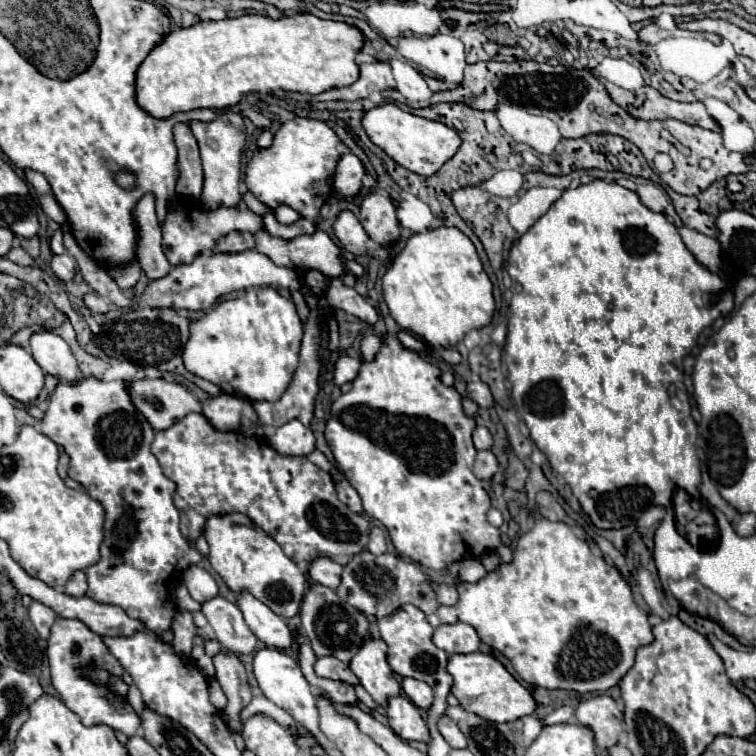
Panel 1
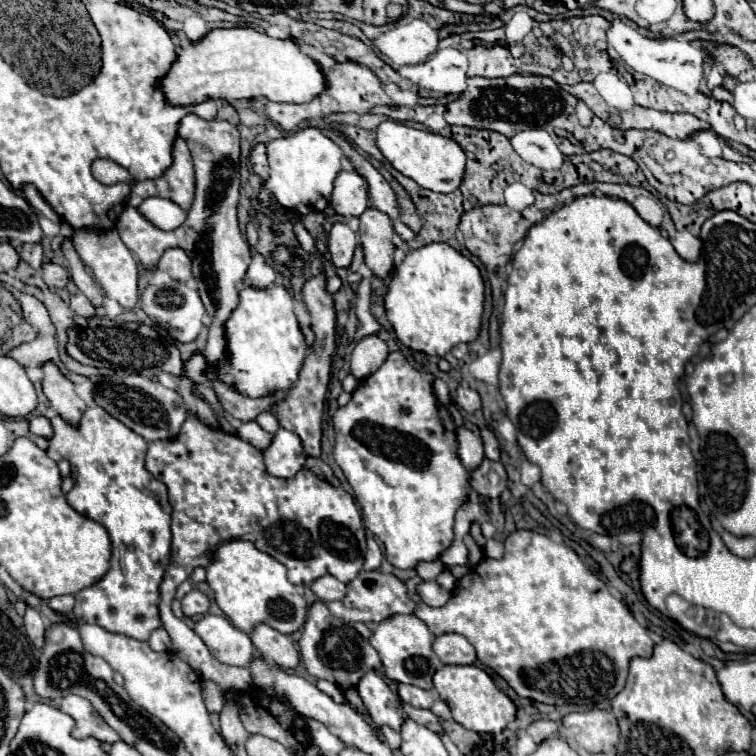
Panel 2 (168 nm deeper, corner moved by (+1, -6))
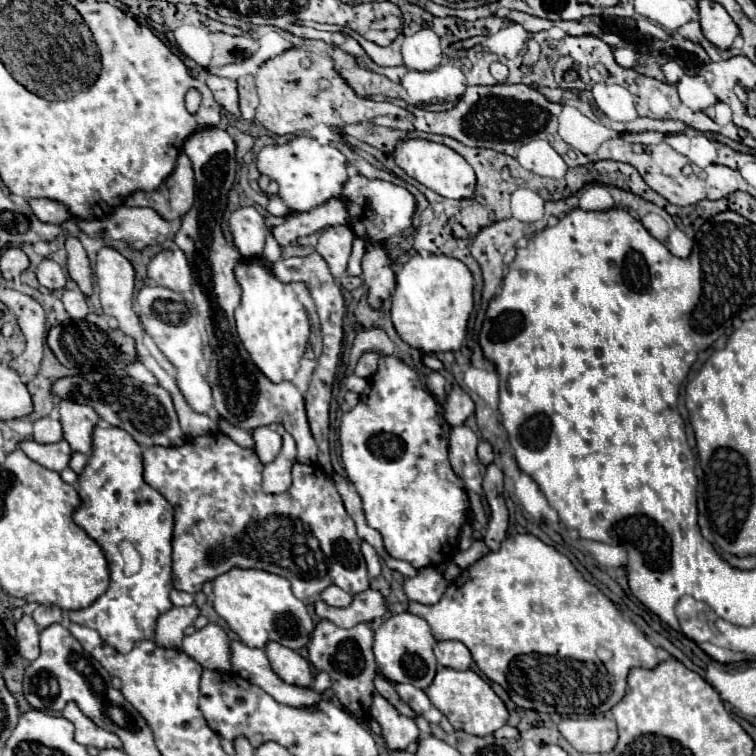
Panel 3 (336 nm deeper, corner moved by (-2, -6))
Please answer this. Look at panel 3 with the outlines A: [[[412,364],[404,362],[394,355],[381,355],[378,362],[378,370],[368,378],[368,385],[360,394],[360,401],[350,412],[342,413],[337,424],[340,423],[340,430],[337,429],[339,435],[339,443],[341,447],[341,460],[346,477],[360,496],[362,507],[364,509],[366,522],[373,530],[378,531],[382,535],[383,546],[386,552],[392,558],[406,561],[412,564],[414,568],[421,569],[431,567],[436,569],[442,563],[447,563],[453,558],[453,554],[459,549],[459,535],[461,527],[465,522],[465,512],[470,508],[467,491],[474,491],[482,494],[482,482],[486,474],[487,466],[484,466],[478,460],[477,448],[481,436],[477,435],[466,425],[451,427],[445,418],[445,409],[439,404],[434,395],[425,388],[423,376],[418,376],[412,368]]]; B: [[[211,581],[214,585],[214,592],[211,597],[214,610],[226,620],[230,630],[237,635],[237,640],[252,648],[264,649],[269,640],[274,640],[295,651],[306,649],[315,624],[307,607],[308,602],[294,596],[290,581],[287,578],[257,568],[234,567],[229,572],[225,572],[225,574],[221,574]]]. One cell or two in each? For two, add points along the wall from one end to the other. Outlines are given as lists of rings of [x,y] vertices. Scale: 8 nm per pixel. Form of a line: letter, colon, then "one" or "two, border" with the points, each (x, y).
A: two, border (451, 427), (448, 434), (449, 464), (467, 490)
B: one

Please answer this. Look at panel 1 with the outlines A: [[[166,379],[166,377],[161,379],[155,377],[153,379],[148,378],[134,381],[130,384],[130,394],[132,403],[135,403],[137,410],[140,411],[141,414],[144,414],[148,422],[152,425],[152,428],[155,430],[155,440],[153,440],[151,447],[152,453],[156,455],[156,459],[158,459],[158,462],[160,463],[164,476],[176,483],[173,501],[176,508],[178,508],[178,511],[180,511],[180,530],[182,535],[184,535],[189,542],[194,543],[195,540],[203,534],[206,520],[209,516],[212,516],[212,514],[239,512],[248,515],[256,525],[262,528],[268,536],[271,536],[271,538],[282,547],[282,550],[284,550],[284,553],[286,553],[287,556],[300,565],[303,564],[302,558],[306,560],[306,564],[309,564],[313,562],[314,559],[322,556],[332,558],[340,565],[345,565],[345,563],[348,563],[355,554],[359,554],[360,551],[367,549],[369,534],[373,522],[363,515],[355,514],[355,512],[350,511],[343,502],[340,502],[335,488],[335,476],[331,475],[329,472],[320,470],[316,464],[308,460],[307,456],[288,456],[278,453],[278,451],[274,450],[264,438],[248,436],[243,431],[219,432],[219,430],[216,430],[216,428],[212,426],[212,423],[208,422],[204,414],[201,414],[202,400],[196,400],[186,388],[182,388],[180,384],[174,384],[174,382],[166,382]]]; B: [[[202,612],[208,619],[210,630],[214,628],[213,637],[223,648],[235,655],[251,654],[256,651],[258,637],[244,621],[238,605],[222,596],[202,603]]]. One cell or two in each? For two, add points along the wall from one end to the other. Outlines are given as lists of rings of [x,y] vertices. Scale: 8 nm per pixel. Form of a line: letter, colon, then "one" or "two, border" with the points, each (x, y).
A: two, border (200, 413), (190, 412), (170, 427), (155, 431)
B: one

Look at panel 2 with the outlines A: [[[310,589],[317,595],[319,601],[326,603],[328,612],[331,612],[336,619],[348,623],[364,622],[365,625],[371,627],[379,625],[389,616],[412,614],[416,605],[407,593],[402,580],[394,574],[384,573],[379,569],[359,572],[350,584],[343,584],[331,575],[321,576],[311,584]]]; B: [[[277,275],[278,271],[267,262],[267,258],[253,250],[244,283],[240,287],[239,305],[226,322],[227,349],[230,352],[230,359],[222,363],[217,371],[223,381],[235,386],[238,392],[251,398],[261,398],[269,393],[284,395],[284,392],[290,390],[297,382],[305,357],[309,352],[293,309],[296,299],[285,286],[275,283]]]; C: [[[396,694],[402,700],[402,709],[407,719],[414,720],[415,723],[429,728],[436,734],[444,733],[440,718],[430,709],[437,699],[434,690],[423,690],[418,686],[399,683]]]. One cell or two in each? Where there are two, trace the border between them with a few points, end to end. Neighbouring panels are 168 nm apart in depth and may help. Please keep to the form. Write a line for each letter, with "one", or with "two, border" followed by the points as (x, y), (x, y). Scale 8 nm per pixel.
A: two, border (346, 584), (346, 593), (341, 599), (326, 603)
B: two, border (274, 283), (265, 287), (253, 287), (250, 284), (243, 284)
C: two, border (402, 703), (406, 702), (415, 707), (429, 709)

